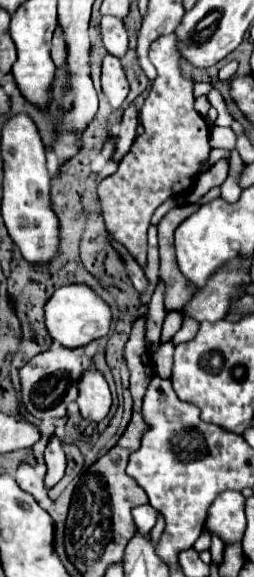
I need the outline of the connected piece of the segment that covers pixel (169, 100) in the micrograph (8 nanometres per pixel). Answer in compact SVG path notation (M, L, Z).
M167 35L163 39L157 39L151 45L149 51L149 59L157 69L157 79L153 81L153 87L143 103L143 107L139 109L139 119L143 125L143 133L135 139L131 151L123 157L123 161L119 163L119 169L107 177L105 181L99 183L97 195L99 195L99 207L107 225L107 231L127 247L127 251L135 257L135 261L144 269L147 265L147 229L149 229L149 221L151 215L155 213L155 209L165 203L169 197L173 195L181 195L183 191L189 191L195 177L193 175L201 175L203 173L203 165L209 159L209 127L205 123L205 119L193 109L193 83L181 75L179 69L179 53L175 51L175 35Z

